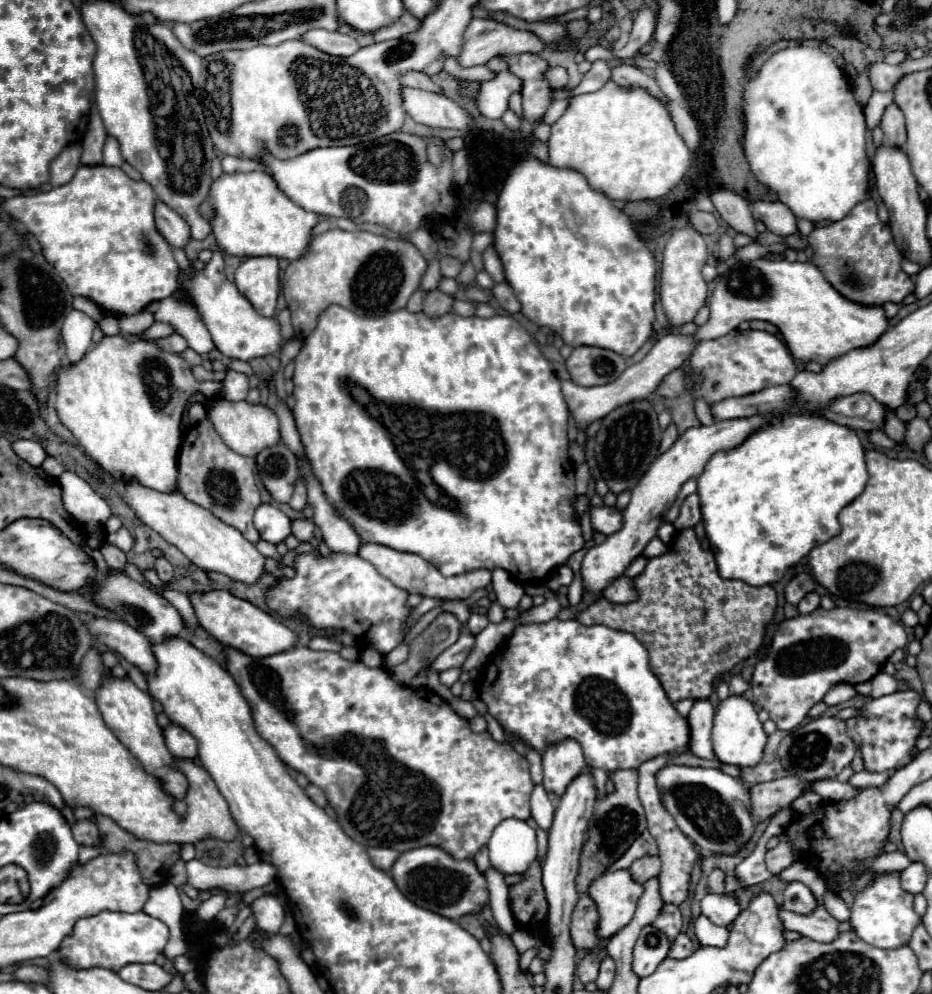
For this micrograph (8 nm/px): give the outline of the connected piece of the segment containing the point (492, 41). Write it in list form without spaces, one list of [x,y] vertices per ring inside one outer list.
[[[472,19],[464,31],[464,49],[458,63],[462,67],[484,65],[494,55],[504,53],[542,53],[544,43],[530,31],[516,31],[490,19]]]

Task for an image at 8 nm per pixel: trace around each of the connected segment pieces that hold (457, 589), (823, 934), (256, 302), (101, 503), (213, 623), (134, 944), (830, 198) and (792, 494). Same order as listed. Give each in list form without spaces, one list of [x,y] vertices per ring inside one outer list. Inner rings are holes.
[[[362,543],[360,553],[362,559],[370,561],[376,571],[390,579],[394,585],[406,589],[408,593],[418,593],[422,597],[434,597],[434,599],[468,599],[476,589],[480,587],[488,587],[492,581],[492,573],[488,569],[474,569],[468,573],[460,573],[454,577],[446,577],[442,575],[432,563],[428,563],[426,559],[422,559],[420,555],[414,553],[402,553],[396,549],[388,549],[386,545],[378,545],[378,543]]]
[[[816,905],[816,909],[808,915],[792,913],[784,907],[780,907],[780,921],[784,929],[796,931],[804,937],[810,937],[814,941],[832,941],[838,935],[838,921],[824,909],[824,905]]]
[[[248,257],[234,275],[236,287],[264,315],[274,317],[278,299],[278,259],[276,257]]]
[[[64,471],[58,481],[64,493],[64,509],[68,509],[76,521],[84,521],[84,525],[100,525],[102,529],[112,515],[108,503],[74,471]]]
[[[214,589],[206,593],[188,593],[188,599],[192,601],[192,607],[196,609],[196,619],[200,621],[200,625],[212,637],[216,637],[216,641],[220,641],[222,645],[236,647],[252,657],[268,657],[274,653],[288,651],[296,645],[296,635],[284,623],[276,621],[266,611],[258,609],[246,599],[234,597],[228,591]]]
[[[104,911],[76,921],[72,933],[62,941],[56,955],[76,969],[106,967],[110,971],[120,971],[130,963],[154,963],[156,957],[164,951],[168,937],[168,927],[160,919],[154,919],[144,911]]]
[[[786,47],[770,55],[762,67],[744,83],[742,101],[744,155],[756,179],[778,193],[778,199],[796,215],[808,221],[840,221],[850,209],[866,199],[866,123],[856,103],[852,85],[844,71],[820,47]]]
[[[792,415],[766,425],[732,451],[718,451],[698,477],[696,493],[720,577],[740,579],[748,585],[772,585],[780,581],[812,547],[840,533],[838,513],[864,491],[866,481],[864,449],[858,435],[850,427],[824,417]]]

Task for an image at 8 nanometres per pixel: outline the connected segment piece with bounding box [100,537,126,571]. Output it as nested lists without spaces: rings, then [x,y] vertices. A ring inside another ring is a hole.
[[[104,537],[104,541],[100,543],[100,553],[104,555],[104,559],[106,559],[106,563],[108,563],[108,567],[110,567],[112,571],[124,571],[126,555],[124,555],[120,549],[116,549],[116,545],[108,543],[106,537]]]

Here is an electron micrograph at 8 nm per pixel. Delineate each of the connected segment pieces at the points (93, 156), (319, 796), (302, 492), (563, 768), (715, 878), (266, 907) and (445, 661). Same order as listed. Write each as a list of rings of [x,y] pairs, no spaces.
[[[92,105],[92,115],[88,123],[86,137],[82,141],[82,163],[84,165],[100,165],[102,163],[102,147],[106,141],[106,129],[102,125],[102,119]]]
[[[308,785],[308,787],[306,787],[306,795],[308,795],[316,805],[320,805],[320,807],[324,807],[324,805],[328,803],[324,791],[322,791],[320,787],[316,787],[316,785]]]
[[[298,479],[294,495],[292,495],[292,499],[290,499],[288,505],[292,509],[298,509],[298,511],[302,511],[306,507],[306,485],[304,485],[304,479]]]
[[[574,739],[550,745],[542,755],[544,767],[544,789],[548,793],[564,795],[566,787],[586,769],[582,747]]]
[[[714,869],[708,877],[708,891],[710,893],[720,893],[724,889],[724,873],[720,869]]]
[[[260,895],[258,899],[252,901],[250,909],[256,917],[256,925],[262,931],[278,933],[280,925],[284,923],[284,909],[282,909],[282,903],[274,895]]]
[[[462,633],[460,639],[454,645],[450,645],[444,653],[440,653],[440,657],[436,657],[436,661],[430,667],[438,673],[446,671],[446,669],[452,669],[452,667],[462,667],[462,663],[468,657],[472,645],[474,645],[474,635]]]

